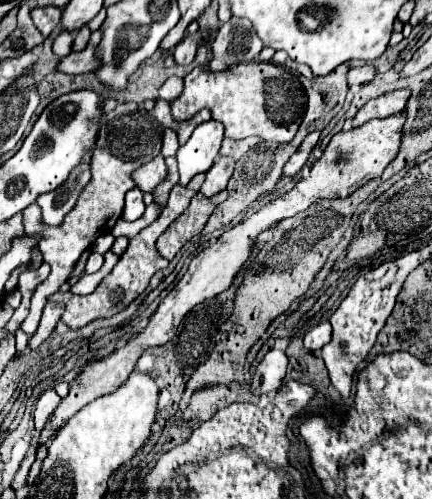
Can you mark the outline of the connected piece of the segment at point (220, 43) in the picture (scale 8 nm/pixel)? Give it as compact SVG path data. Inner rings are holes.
M233 16L229 22L221 24L215 42L211 44L211 58L209 68L211 70L227 70L243 62L251 62L259 52L263 44L253 30L251 22L245 18Z

